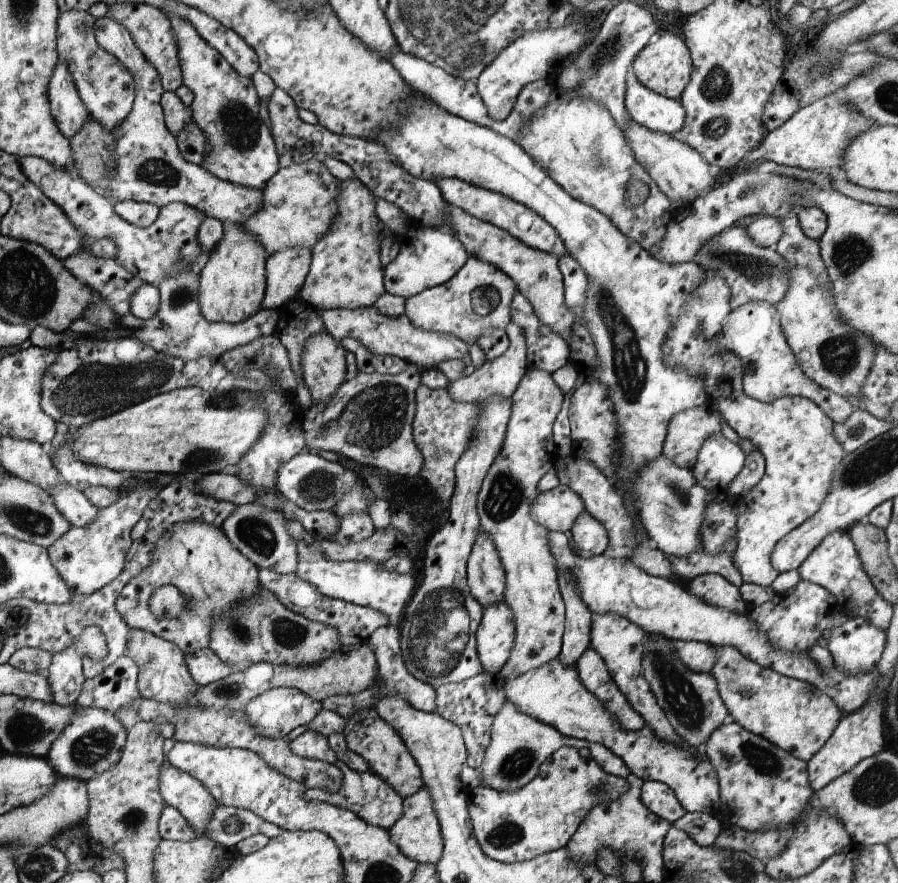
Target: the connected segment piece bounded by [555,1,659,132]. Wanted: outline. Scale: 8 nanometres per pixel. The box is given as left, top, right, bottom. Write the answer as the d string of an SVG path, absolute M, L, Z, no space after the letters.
M621 1L616 6L610 7L603 25L593 40L577 54L578 58L564 61L555 71L556 84L560 90L567 93L572 91L583 96L583 99L598 99L607 106L615 123L625 131L625 84L628 66L635 61L638 53L649 44L652 34L659 32L654 18L650 12L634 2Z

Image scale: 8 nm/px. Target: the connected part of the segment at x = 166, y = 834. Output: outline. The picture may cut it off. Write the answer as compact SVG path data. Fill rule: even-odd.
M165 806L159 818L159 833L162 839L188 842L203 836L180 814L177 808Z

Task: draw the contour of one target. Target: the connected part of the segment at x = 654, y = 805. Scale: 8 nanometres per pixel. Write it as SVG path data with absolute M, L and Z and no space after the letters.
M645 781L641 788L641 799L650 812L671 825L687 813L670 786L660 781Z

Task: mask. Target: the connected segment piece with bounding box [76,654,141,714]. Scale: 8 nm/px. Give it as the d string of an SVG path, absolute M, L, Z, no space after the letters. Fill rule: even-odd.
M121 656L111 667L106 666L102 674L85 679L76 706L97 707L113 714L124 705L140 697L137 687L139 668L130 657Z

